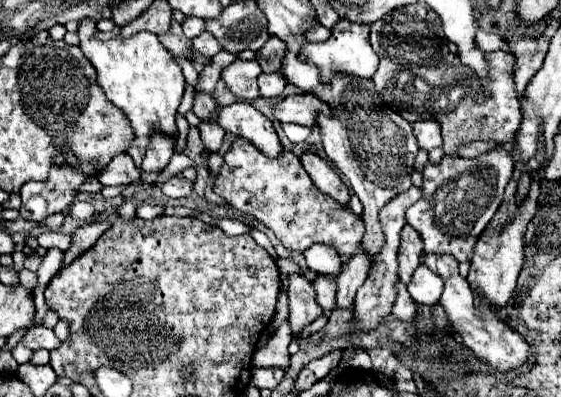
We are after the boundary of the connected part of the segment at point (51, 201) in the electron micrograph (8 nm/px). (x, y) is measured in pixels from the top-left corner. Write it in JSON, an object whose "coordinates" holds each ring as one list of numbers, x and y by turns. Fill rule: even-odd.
{"coordinates":[[54,167,48,175,48,181,28,181,20,189,20,217,40,223,48,215,64,211,72,205,76,189,84,181,86,175,70,167]]}

